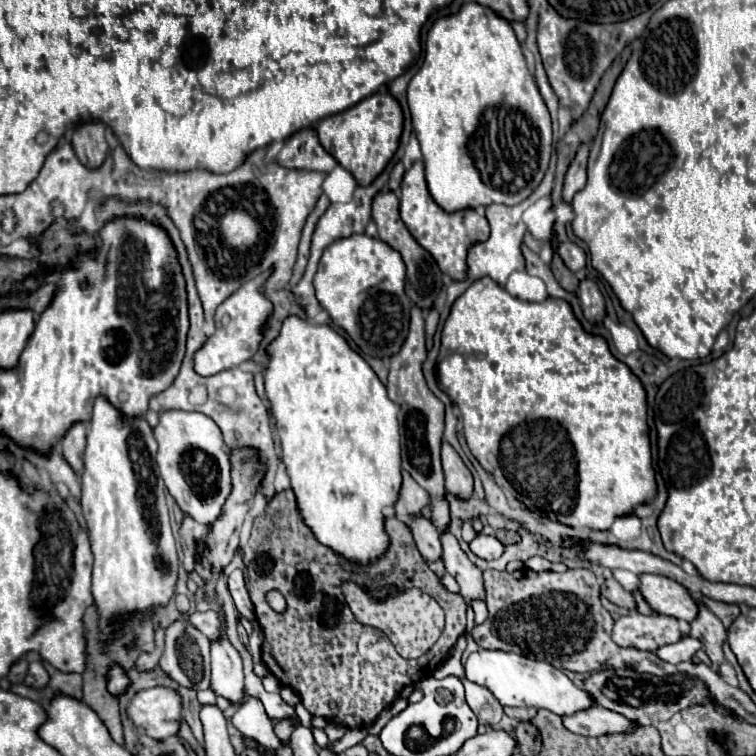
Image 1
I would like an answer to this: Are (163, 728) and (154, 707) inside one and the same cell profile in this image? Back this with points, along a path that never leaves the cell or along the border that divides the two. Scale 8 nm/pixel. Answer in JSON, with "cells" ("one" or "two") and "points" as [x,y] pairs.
{"cells":"one","points":[[156,719]]}

